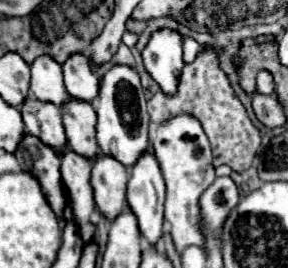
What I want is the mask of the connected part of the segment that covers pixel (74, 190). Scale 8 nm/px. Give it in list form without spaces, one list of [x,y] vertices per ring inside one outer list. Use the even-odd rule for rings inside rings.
[[[69,145],[63,147],[61,153],[61,177],[69,191],[69,199],[73,203],[73,215],[77,215],[77,225],[81,227],[81,237],[89,243],[89,235],[93,235],[95,225],[91,223],[93,189],[89,187],[89,159],[75,153]]]

